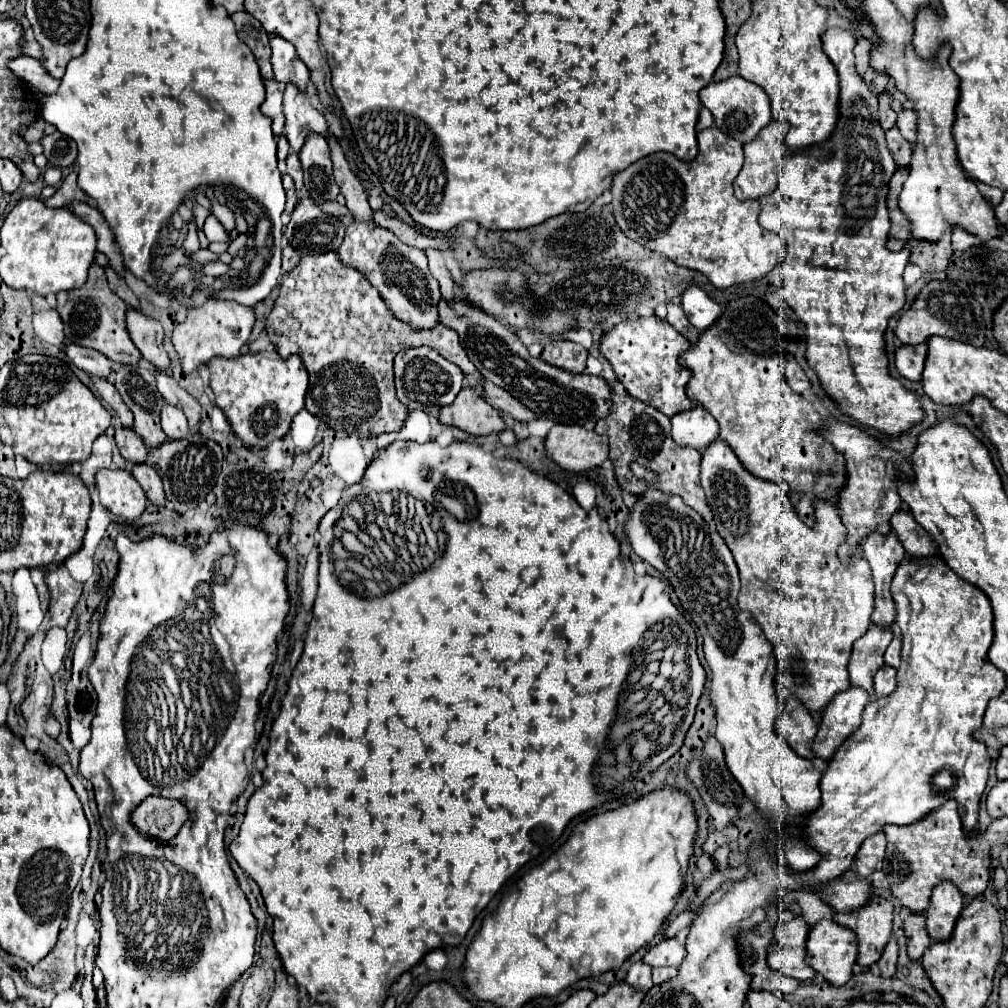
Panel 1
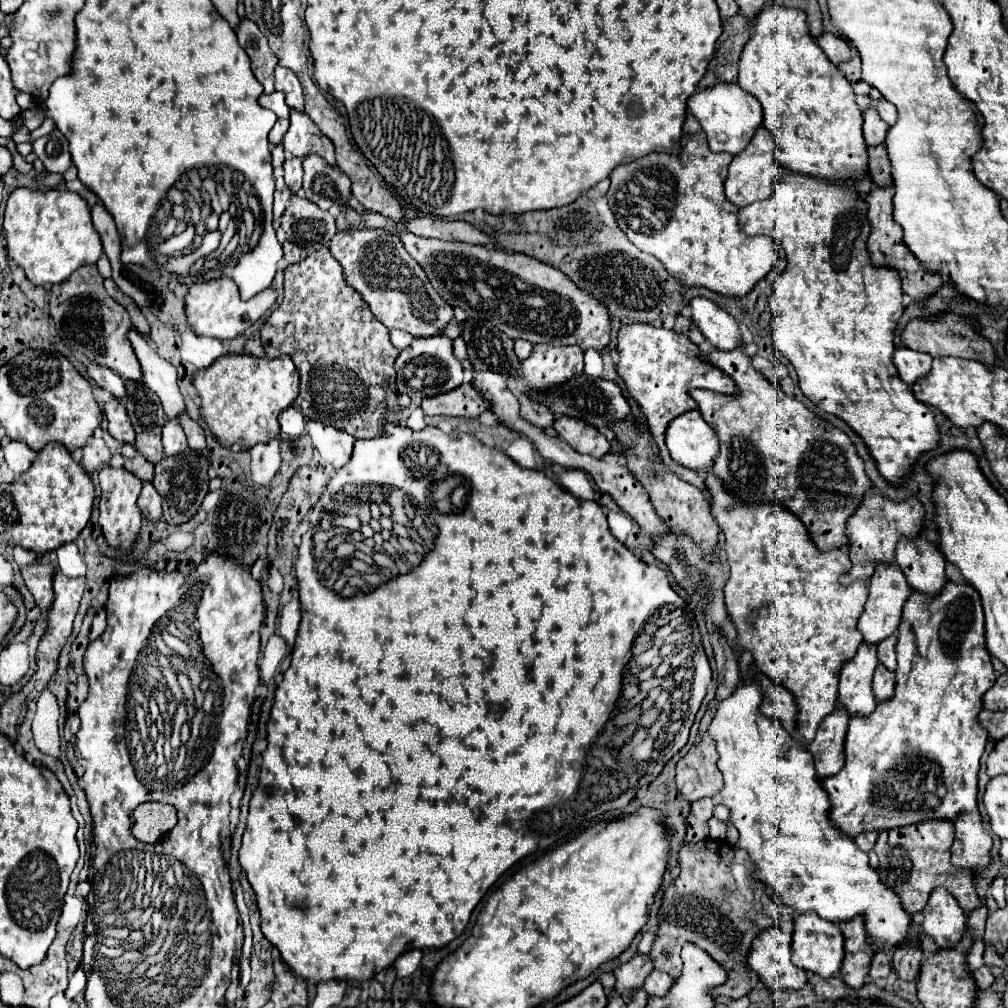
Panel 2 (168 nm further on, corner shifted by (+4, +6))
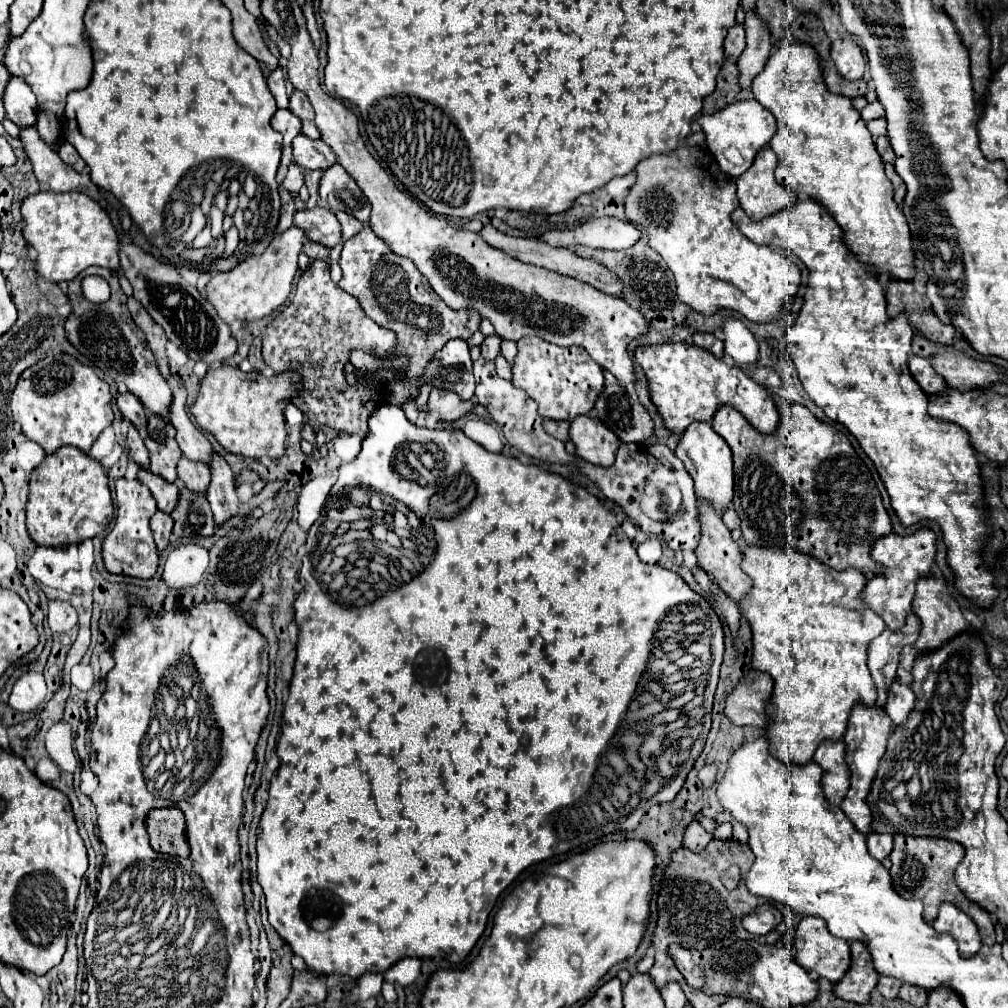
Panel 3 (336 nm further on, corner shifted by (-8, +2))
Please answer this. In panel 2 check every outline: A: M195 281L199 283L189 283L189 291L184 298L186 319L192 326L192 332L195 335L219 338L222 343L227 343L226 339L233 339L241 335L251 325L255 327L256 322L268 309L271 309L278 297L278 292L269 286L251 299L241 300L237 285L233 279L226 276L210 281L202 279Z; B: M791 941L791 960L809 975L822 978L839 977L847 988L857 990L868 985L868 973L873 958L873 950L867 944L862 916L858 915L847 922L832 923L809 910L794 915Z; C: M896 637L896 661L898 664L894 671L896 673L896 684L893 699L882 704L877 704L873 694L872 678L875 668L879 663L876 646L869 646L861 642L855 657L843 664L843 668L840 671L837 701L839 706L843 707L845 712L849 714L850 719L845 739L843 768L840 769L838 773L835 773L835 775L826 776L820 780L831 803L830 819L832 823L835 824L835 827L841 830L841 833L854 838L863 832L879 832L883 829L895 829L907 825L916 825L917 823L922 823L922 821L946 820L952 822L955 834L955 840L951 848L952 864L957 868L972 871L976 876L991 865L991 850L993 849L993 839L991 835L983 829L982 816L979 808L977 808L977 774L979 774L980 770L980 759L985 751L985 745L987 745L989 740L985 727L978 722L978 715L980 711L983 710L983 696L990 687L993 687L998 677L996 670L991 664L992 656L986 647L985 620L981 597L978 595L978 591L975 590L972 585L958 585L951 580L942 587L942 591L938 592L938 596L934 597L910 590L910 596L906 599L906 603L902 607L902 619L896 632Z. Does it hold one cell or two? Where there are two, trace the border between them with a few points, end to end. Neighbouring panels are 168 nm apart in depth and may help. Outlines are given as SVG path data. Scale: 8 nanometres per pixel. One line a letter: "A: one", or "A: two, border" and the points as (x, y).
A: one
B: two, border (839, 922), (838, 927), (843, 938), (843, 957), (839, 976)
C: two, border (877, 704), (865, 716), (853, 715), (849, 717)

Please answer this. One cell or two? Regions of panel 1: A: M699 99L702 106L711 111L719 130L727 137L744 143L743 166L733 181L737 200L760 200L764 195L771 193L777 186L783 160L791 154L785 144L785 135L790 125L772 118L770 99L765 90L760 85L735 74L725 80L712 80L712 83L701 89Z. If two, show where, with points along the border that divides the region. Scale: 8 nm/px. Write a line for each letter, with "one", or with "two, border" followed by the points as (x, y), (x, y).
A: two, border (773, 119), (753, 138), (744, 143)

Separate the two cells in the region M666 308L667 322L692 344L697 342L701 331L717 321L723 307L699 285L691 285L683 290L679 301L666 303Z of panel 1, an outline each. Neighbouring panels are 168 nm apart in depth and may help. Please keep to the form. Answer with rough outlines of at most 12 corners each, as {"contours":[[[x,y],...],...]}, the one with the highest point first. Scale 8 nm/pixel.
{"contours":[[[699,285],[683,290],[679,303],[700,332],[723,308]],[[679,301],[666,303],[666,320],[691,344],[700,331],[691,325]]]}

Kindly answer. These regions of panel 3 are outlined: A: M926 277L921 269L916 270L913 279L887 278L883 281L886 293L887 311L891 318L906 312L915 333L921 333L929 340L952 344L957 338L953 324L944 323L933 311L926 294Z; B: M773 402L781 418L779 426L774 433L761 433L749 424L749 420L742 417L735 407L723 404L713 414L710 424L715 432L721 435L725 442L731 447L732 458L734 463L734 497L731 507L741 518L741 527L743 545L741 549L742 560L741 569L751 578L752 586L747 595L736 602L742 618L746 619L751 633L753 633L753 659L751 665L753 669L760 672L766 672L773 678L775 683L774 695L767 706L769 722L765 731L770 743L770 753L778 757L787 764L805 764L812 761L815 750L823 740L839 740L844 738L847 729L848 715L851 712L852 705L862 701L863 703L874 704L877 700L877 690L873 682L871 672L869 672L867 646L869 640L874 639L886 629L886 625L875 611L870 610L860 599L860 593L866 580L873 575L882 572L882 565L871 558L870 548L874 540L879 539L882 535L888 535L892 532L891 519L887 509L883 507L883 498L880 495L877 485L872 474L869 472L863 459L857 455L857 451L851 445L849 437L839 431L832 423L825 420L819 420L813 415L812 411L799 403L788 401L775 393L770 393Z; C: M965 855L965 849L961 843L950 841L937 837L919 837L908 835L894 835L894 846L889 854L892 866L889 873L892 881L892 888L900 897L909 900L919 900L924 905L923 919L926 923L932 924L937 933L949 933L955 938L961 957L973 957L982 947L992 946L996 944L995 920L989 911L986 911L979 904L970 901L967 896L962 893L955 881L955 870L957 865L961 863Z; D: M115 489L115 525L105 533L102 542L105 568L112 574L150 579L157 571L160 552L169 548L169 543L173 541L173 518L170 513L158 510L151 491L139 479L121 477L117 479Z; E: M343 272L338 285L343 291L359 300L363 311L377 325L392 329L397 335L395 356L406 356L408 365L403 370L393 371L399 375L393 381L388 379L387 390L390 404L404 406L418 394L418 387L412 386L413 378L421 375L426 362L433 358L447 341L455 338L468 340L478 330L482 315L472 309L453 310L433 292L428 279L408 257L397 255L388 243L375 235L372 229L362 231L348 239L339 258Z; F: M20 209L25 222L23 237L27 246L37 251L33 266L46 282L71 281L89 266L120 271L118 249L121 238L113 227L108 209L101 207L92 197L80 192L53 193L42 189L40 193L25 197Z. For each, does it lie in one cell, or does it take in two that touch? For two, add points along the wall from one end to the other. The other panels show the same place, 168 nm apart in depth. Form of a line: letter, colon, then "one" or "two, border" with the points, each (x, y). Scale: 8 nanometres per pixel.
A: one
B: two, border (743, 543), (801, 550), (833, 568), (854, 567), (867, 578)
C: two, border (932, 923), (938, 908), (948, 900), (956, 904), (973, 921), (980, 934), (982, 943)
D: two, border (158, 510), (150, 518), (149, 527), (152, 530), (153, 540), (159, 552)
E: one
F: one

